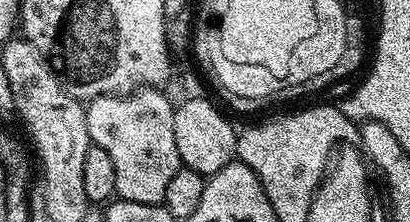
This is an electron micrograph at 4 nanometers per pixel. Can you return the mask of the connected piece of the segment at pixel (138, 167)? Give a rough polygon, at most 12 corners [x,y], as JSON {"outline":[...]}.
{"outline":[[157,88],[85,106],[116,197],[164,203],[183,169],[174,103]]}

